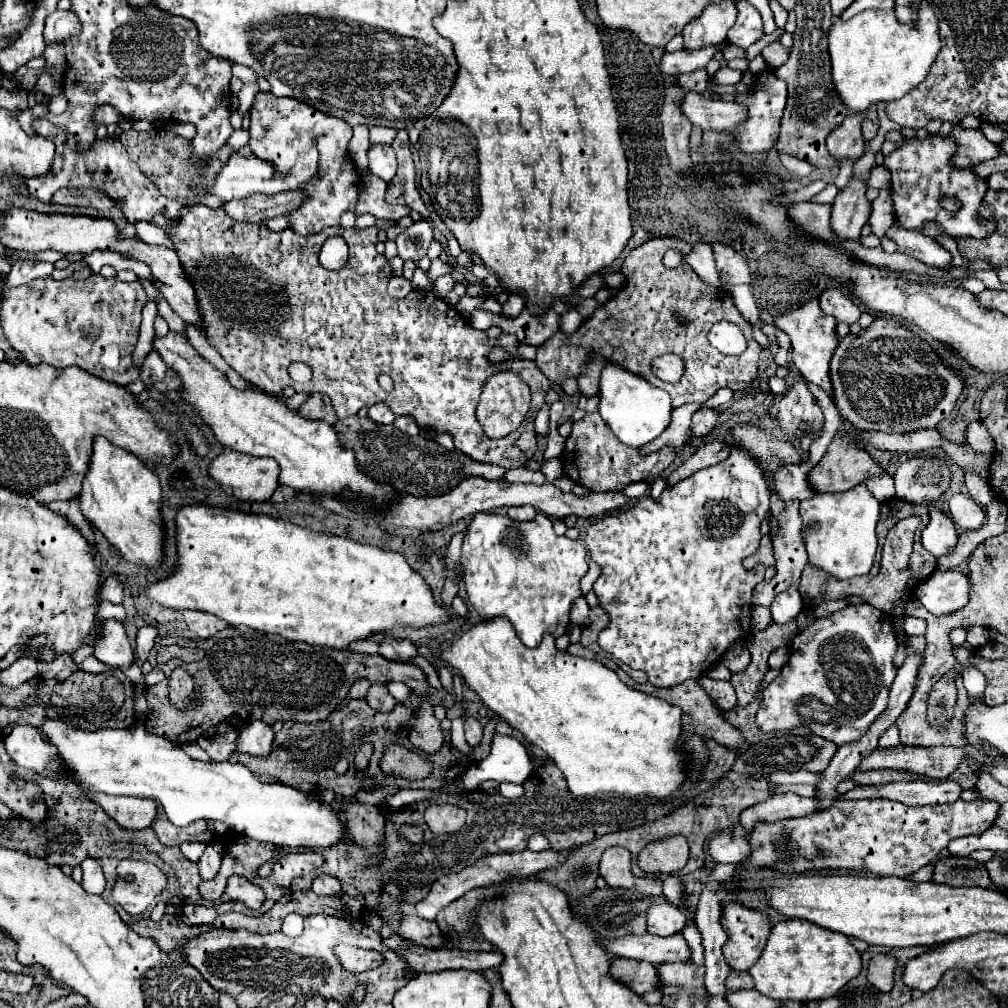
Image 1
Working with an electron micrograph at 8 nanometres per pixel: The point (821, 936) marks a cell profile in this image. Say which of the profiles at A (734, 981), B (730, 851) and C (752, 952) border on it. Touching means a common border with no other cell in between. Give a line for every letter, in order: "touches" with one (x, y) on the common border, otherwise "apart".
A: touches (752, 978)
B: apart
C: touches (763, 949)

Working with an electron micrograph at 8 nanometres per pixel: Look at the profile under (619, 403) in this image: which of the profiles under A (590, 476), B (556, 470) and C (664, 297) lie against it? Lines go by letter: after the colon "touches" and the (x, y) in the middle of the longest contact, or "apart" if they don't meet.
A: touches (613, 433)
B: apart
C: touches (644, 379)

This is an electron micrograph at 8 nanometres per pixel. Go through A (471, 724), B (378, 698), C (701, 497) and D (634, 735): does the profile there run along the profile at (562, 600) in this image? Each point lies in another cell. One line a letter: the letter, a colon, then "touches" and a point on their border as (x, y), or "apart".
A: apart
B: apart
C: touches (586, 549)
D: touches (518, 635)

